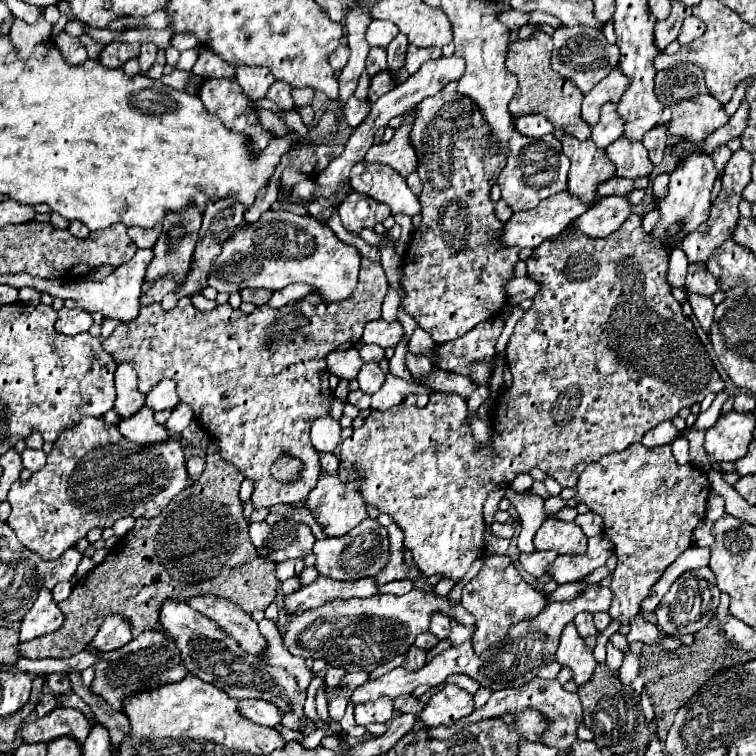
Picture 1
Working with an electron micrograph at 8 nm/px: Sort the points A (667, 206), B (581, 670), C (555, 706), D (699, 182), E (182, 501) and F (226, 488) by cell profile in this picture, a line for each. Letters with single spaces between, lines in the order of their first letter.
A D
B
C
E F

